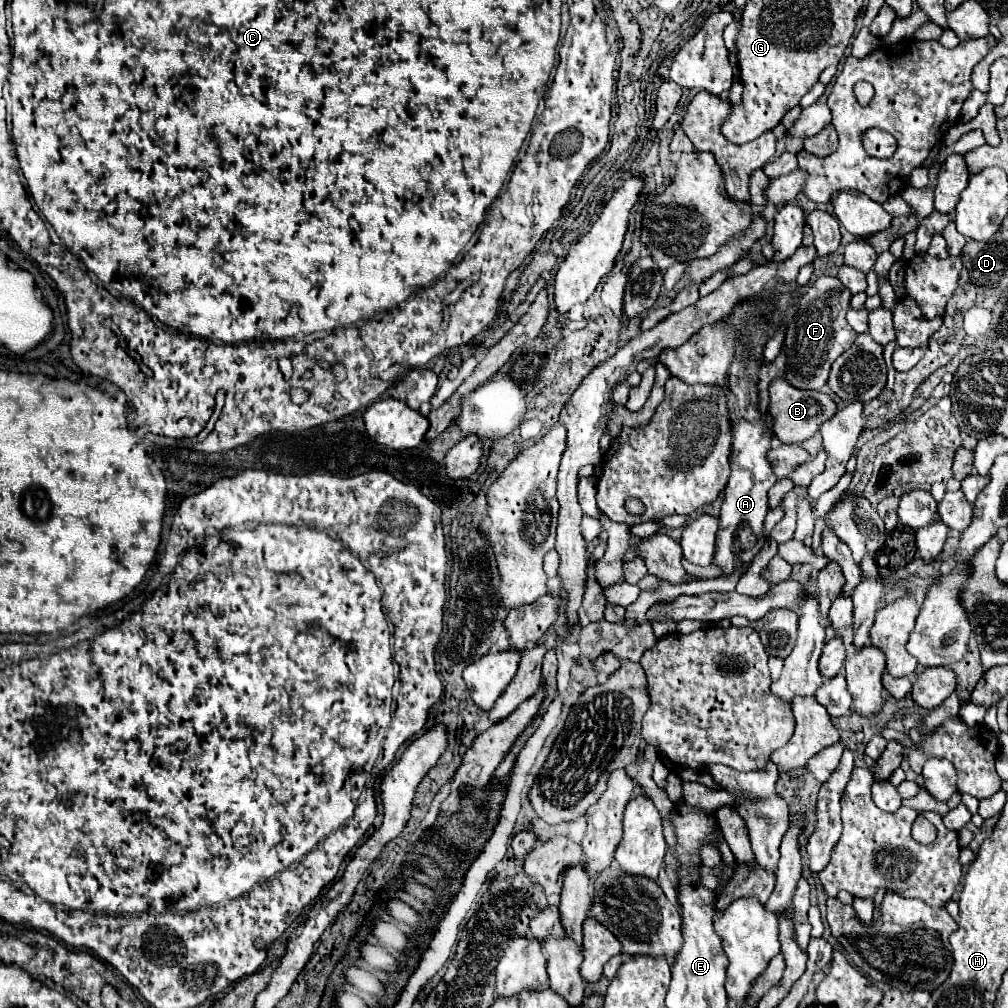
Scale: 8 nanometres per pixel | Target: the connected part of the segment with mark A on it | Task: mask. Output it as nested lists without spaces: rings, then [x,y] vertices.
[[[716,322],[710,326],[704,326],[700,332],[696,332],[686,344],[674,350],[664,350],[658,360],[670,370],[672,376],[682,378],[686,384],[716,384],[726,390],[728,396],[728,408],[730,408],[730,420],[732,420],[732,454],[730,454],[730,480],[724,490],[724,502],[720,510],[720,530],[716,538],[716,552],[714,552],[714,566],[722,570],[722,576],[734,574],[740,566],[748,564],[754,560],[754,556],[760,552],[764,542],[768,540],[764,536],[764,518],[768,514],[768,488],[776,482],[776,476],[766,460],[766,452],[772,448],[772,418],[766,414],[766,418],[760,416],[758,412],[758,390],[756,390],[756,380],[758,380],[758,370],[760,364],[754,358],[742,358],[742,344],[732,328],[728,328],[724,322]]]

